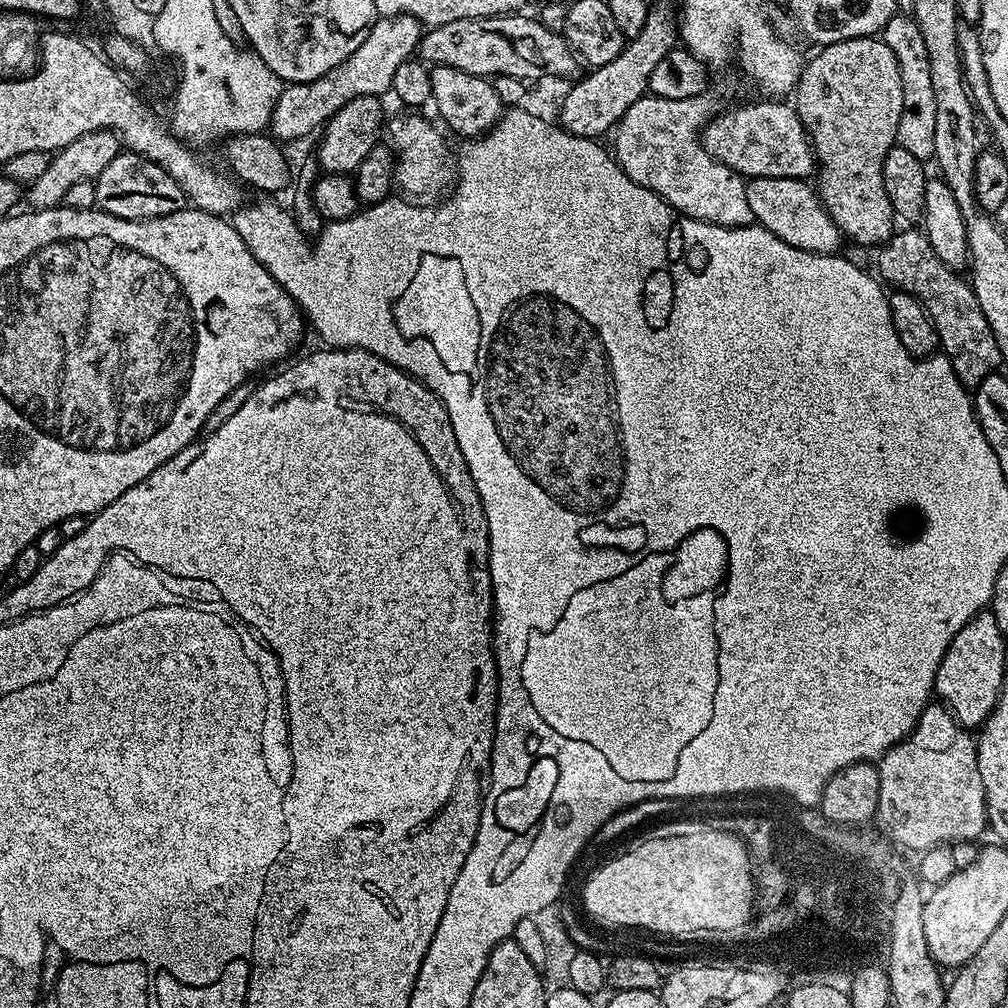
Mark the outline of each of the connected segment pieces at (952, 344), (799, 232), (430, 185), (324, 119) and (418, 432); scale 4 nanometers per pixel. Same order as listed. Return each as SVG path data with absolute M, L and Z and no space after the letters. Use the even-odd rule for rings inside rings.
M897 231L879 252L879 275L889 285L896 284L892 286L912 293L924 303L930 318L936 323L943 355L951 360L964 385L978 385L1001 367L1000 347L996 335L992 333L990 322L986 322L986 314L982 314L982 306L978 306L978 298L971 283L938 256L923 231Z
M754 177L746 183L746 202L750 202L750 210L755 223L770 230L778 238L782 238L782 242L786 242L798 250L821 252L823 256L839 253L841 251L840 239L842 239L840 227L836 225L823 200L820 199L819 191L813 185L811 188L808 184L810 183L807 179L794 177Z
M408 114L412 116L396 116L392 121L389 119L386 124L386 136L392 139L390 142L391 151L394 153L395 161L395 173L394 173L394 184L395 187L401 188L405 192L403 195L408 198L416 198L412 196L432 196L435 192L440 192L444 187L447 186L452 174L448 167L453 167L454 164L454 152L448 149L448 144L444 141L444 136L427 120L426 117L420 116L424 114Z
M386 16L377 19L376 25L366 34L366 42L350 54L334 70L322 74L309 84L288 84L274 106L270 132L277 141L300 140L312 131L323 129L332 115L346 102L363 96L383 97L394 82L398 66L406 62L419 49L422 25L415 16Z
M408 374L408 388L400 388L400 396L384 396L384 405L379 411L390 410L390 416L395 417L400 423L408 427L412 437L422 446L422 450L426 450L426 456L430 458L430 462L434 466L434 470L442 478L442 482L446 486L446 490L452 495L452 502L459 509L464 504L464 492L472 492L472 508L483 508L480 511L480 524L488 524L486 522L486 510L483 506L478 506L478 490L474 486L474 482L470 482L470 470L466 466L466 458L462 456L462 450L458 448L458 438L454 436L454 426L450 424L450 414L446 414L446 406L442 406L442 402L421 380L415 380L411 374ZM408 388L416 388L416 396L424 396L424 404L416 404L416 396L408 396Z

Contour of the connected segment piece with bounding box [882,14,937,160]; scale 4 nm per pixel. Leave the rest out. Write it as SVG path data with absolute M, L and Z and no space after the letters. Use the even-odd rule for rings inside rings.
M895 14L885 25L882 39L887 42L898 58L903 82L903 114L896 132L896 144L923 160L936 153L934 135L937 130L937 100L930 82L930 62L921 28L909 15Z

